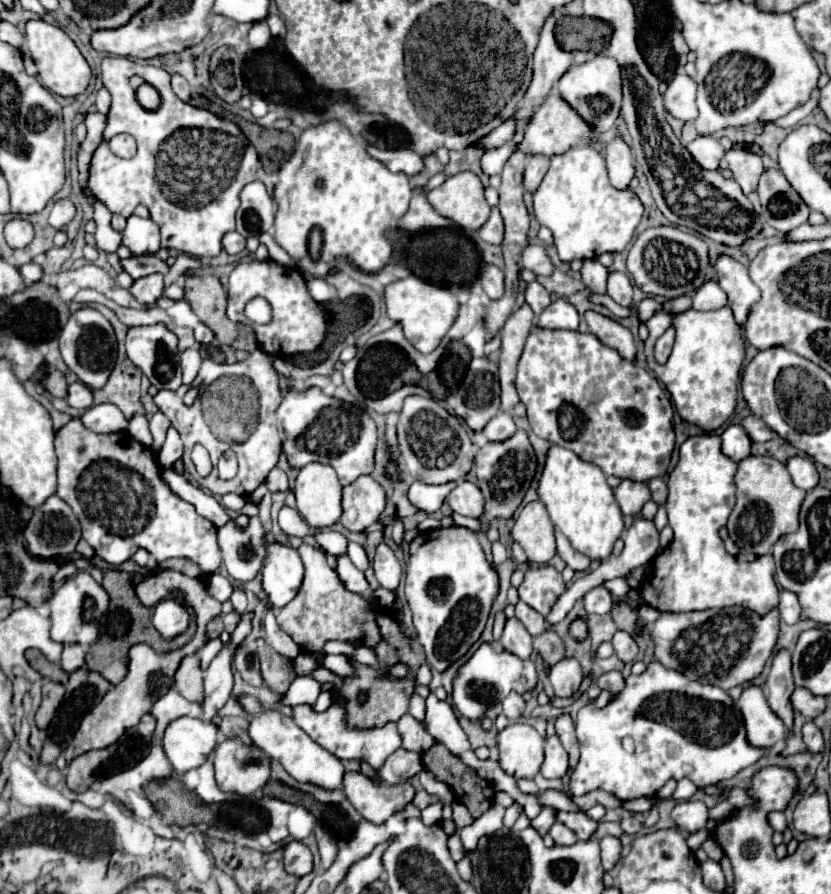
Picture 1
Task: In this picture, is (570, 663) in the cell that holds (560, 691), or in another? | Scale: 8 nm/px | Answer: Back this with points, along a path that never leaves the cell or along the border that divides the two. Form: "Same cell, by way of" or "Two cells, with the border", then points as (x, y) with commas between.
Same cell, by way of (562, 677)

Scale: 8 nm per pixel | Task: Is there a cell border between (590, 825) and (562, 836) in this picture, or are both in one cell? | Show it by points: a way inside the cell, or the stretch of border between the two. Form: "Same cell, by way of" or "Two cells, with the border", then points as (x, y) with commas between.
Two cells, with the border (556, 821), (570, 828), (578, 837), (578, 840)

